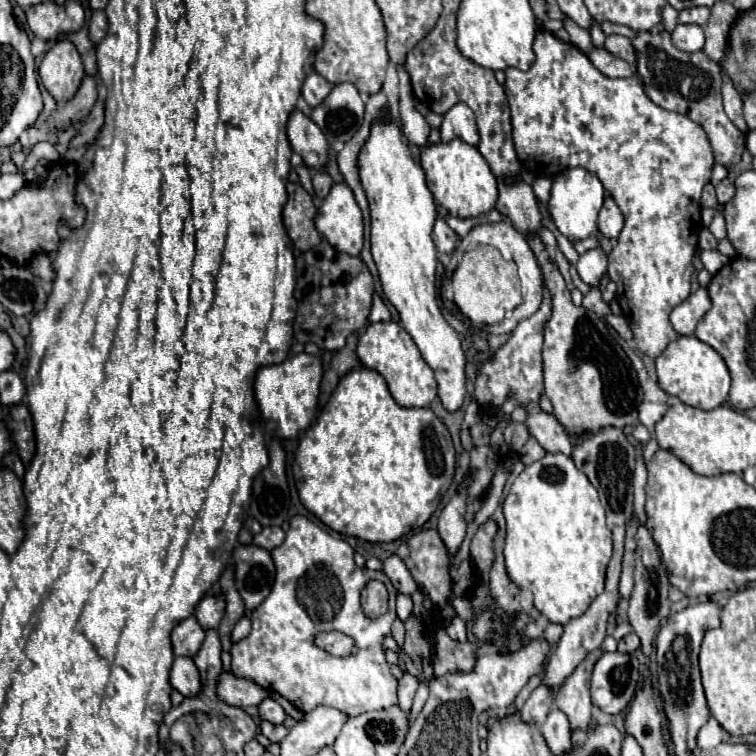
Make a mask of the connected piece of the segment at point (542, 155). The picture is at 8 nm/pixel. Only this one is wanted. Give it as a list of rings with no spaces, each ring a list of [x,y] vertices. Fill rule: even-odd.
[[[539,29],[533,51],[537,55],[529,71],[509,67],[505,71],[505,93],[511,107],[513,143],[523,167],[535,177],[553,177],[567,165],[587,165],[619,205],[625,227],[617,245],[609,253],[609,277],[617,283],[617,301],[623,317],[629,321],[637,349],[649,357],[659,357],[663,349],[679,335],[669,323],[669,313],[691,293],[693,253],[701,223],[701,191],[711,179],[711,147],[701,125],[689,117],[665,111],[651,103],[637,77],[609,79],[599,73],[589,57],[575,45],[557,39],[551,31]]]

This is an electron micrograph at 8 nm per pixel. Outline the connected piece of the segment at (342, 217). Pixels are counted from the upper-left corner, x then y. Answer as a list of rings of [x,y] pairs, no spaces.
[[[335,183],[331,187],[331,193],[317,211],[315,227],[331,247],[351,255],[361,253],[363,217],[351,189],[345,183]]]

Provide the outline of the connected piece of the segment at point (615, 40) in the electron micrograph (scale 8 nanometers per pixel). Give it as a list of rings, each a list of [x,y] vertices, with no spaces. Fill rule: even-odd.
[[[609,35],[605,41],[605,49],[613,53],[615,57],[627,61],[631,67],[635,67],[635,49],[627,37],[621,35]]]

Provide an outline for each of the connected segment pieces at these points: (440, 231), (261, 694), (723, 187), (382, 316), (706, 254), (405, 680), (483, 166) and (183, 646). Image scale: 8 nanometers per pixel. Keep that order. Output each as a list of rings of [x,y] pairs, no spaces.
[[[437,219],[435,227],[433,227],[433,241],[439,253],[451,253],[459,241],[457,233],[445,223],[445,219]]]
[[[233,673],[219,675],[217,693],[225,703],[241,708],[247,705],[259,705],[265,697],[268,697],[268,691],[265,691],[263,687],[255,685],[253,681],[235,677]]]
[[[723,179],[717,187],[715,187],[715,191],[717,191],[717,201],[723,205],[723,203],[727,203],[727,201],[731,201],[731,197],[735,195],[735,187],[733,187],[733,183],[729,181],[729,179]]]
[[[375,295],[375,299],[373,299],[373,309],[371,309],[371,317],[369,317],[369,321],[371,321],[371,323],[379,323],[379,321],[389,321],[389,319],[391,319],[391,315],[389,315],[387,305],[383,303],[383,299],[381,299],[379,295]]]
[[[701,251],[701,261],[709,273],[717,273],[729,261],[729,257],[721,255],[719,251]]]
[[[405,673],[401,679],[399,679],[399,709],[403,709],[405,713],[411,709],[411,705],[413,705],[413,695],[415,695],[415,691],[417,691],[417,687],[419,687],[419,681],[413,677],[413,675],[409,675],[409,673]]]
[[[453,139],[449,143],[435,143],[427,145],[421,151],[421,167],[425,171],[427,185],[435,197],[435,201],[449,211],[449,215],[459,219],[479,217],[495,209],[497,201],[497,179],[493,177],[487,161],[483,155],[467,145],[461,139]]]
[[[193,615],[183,619],[171,633],[175,657],[195,657],[203,639],[205,639],[205,631],[197,623],[197,619]]]

